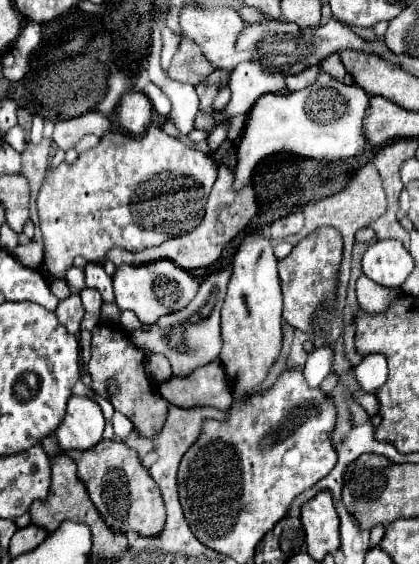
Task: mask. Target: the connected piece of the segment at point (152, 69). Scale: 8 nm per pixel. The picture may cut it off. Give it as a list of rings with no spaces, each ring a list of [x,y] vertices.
[[[154,24],[151,34],[152,46],[149,54],[149,79],[159,85],[165,95],[171,99],[171,119],[179,127],[181,133],[189,133],[193,129],[193,121],[197,115],[199,99],[193,85],[173,81],[161,71],[160,55],[162,50],[162,34],[158,24]]]

